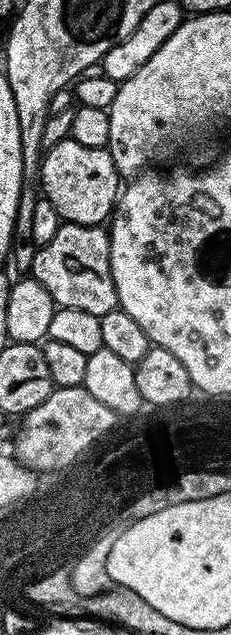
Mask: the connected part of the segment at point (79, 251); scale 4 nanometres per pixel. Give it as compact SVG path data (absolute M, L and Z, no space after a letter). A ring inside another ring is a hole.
M60 224L57 235L53 235L49 243L38 246L30 276L49 291L56 306L77 307L77 311L104 317L119 303L113 271L109 267L110 242L111 234L103 225Z

